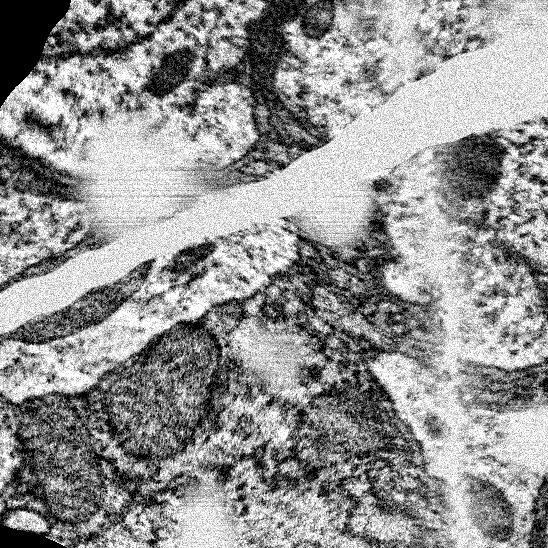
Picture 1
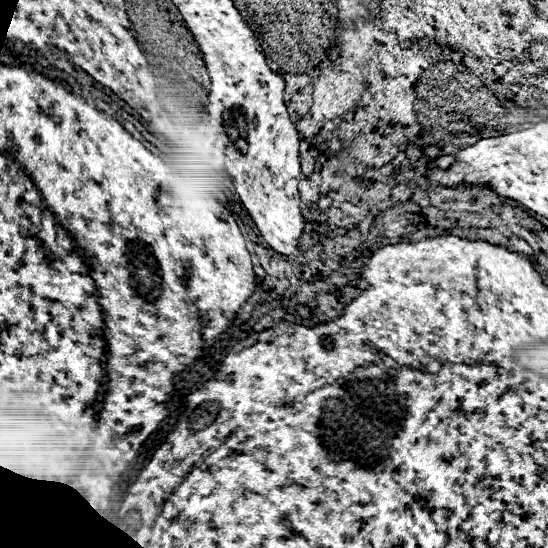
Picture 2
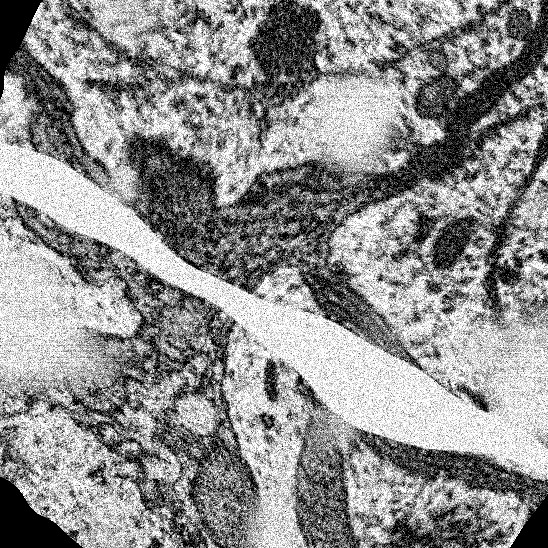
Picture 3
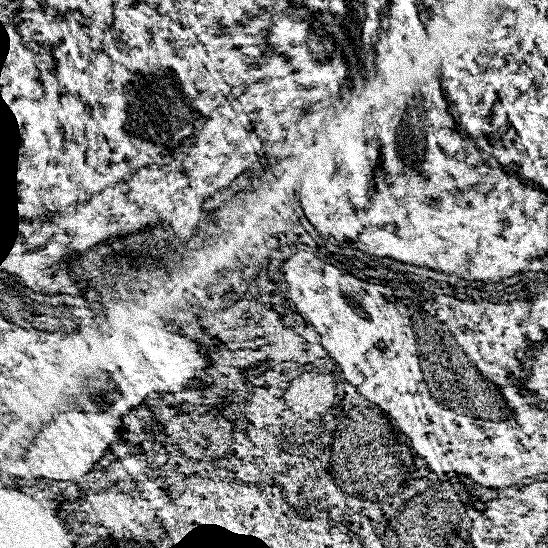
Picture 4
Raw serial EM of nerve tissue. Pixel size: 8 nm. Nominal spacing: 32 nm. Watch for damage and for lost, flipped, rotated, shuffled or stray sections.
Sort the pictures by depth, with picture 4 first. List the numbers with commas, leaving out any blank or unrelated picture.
4, 3, 1, 2

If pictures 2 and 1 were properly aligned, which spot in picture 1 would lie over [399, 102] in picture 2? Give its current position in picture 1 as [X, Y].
[303, 389]

